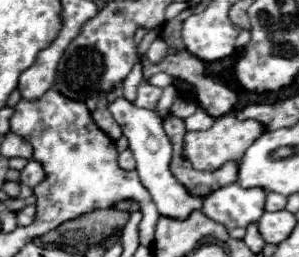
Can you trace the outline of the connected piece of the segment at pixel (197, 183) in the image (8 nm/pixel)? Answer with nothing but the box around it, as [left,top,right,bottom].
[173,158,239,198]

